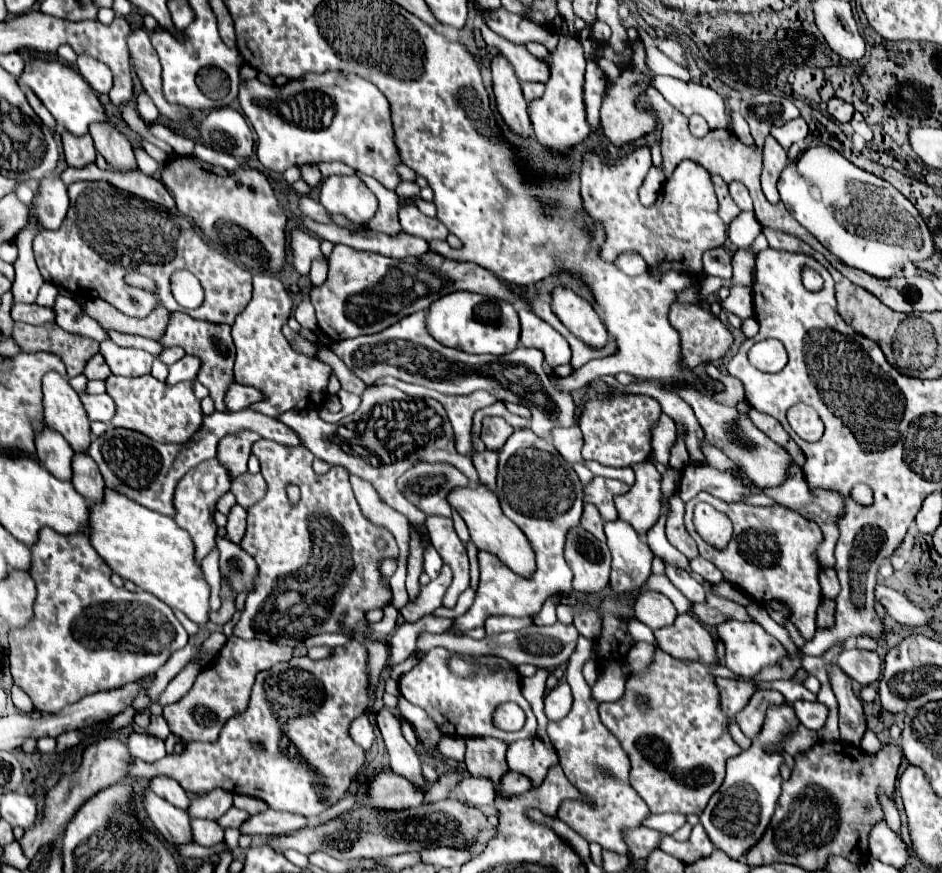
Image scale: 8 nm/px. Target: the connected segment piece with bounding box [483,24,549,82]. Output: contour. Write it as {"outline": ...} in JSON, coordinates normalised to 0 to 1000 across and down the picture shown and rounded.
{"outline":[[[513,27],[513,44],[519,53],[525,53],[545,76],[547,85],[555,94],[581,94],[583,92],[583,76],[576,69],[570,69],[557,53],[540,50],[523,39],[517,27]]]}

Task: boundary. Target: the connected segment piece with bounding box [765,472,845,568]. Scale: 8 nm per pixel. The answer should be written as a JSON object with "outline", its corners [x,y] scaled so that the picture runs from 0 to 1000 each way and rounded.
{"outline":[[[846,541],[833,554],[829,554],[825,559],[818,559],[812,566],[818,568],[818,570],[823,570],[829,580],[846,584],[852,591],[859,591],[861,596],[867,596],[867,600],[872,603],[874,614],[876,614],[876,621],[872,623],[872,632],[867,632],[867,637],[872,637],[872,648],[874,651],[884,651],[886,648],[886,625],[889,625],[889,619],[891,619],[891,603],[889,603],[889,598],[893,596],[893,591],[897,586],[897,570],[891,564],[878,561],[878,559],[861,561],[859,554],[857,554],[857,550],[855,550],[855,545],[852,545],[852,541]]]}

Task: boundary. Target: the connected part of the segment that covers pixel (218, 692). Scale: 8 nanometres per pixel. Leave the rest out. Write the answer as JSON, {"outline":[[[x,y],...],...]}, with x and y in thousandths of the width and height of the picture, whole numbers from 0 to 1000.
{"outline":[[[245,729],[241,738],[235,742],[230,754],[224,758],[224,763],[218,763],[205,788],[186,806],[177,806],[173,811],[173,822],[177,825],[184,841],[192,843],[196,850],[211,848],[211,850],[226,850],[230,848],[237,829],[249,820],[260,816],[266,797],[266,786],[271,781],[273,770],[286,767],[294,758],[305,758],[311,751],[309,740],[292,738],[286,733],[258,733],[252,729]]]}

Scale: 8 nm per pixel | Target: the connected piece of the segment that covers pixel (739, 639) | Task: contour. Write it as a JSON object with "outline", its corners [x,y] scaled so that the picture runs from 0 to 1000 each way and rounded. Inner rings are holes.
{"outline":[[[772,710],[770,715],[761,717],[761,731],[770,738],[770,745],[772,745],[772,765],[778,767],[785,774],[804,774],[810,765],[823,763],[825,758],[829,758],[835,751],[835,747],[829,740],[829,735],[823,733],[818,726],[814,726],[801,712]]]}

